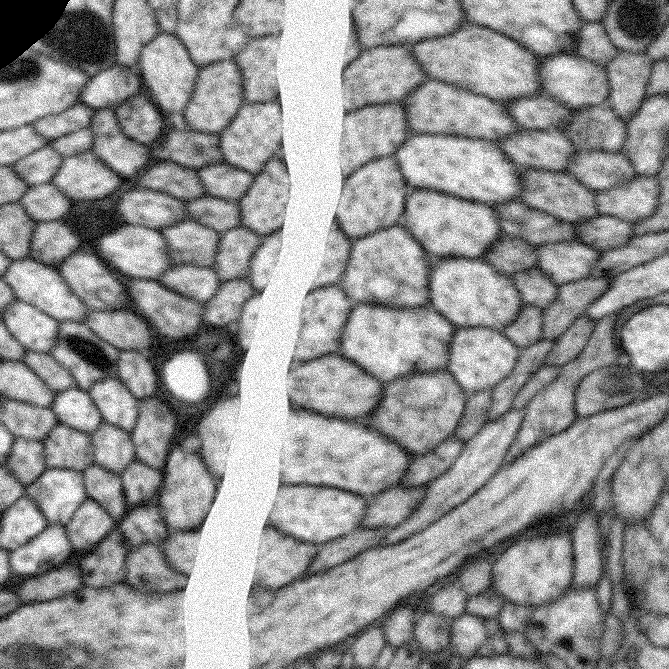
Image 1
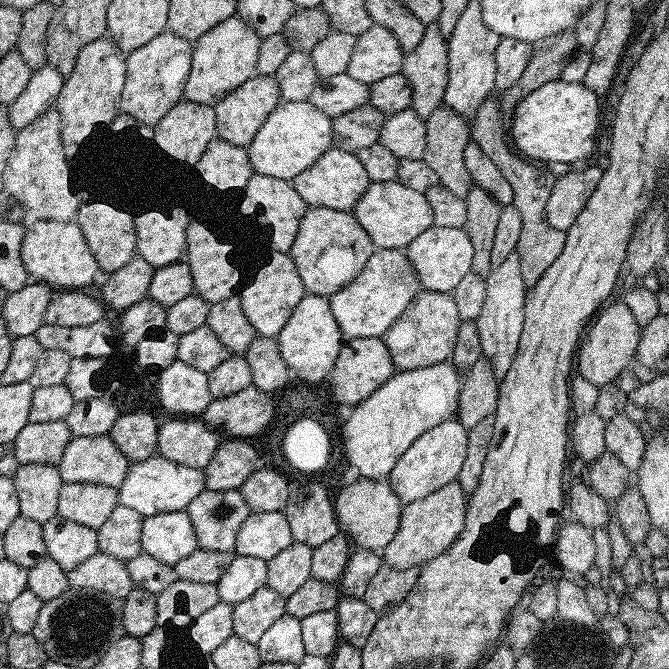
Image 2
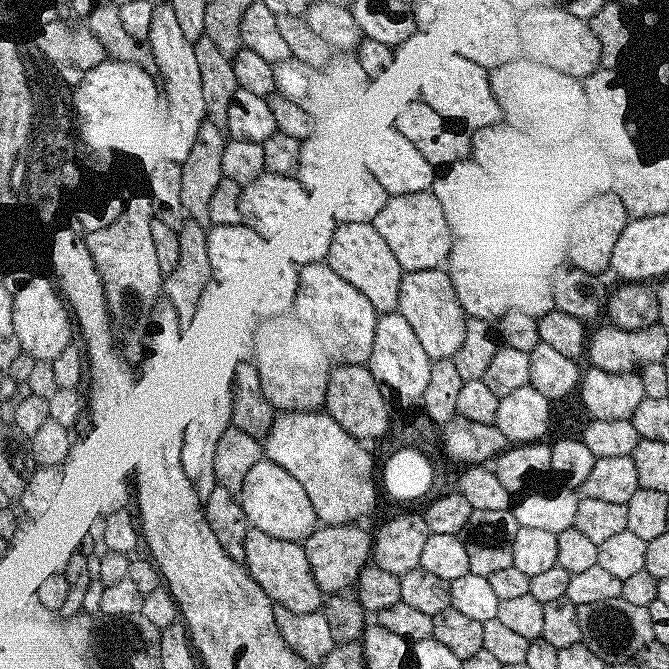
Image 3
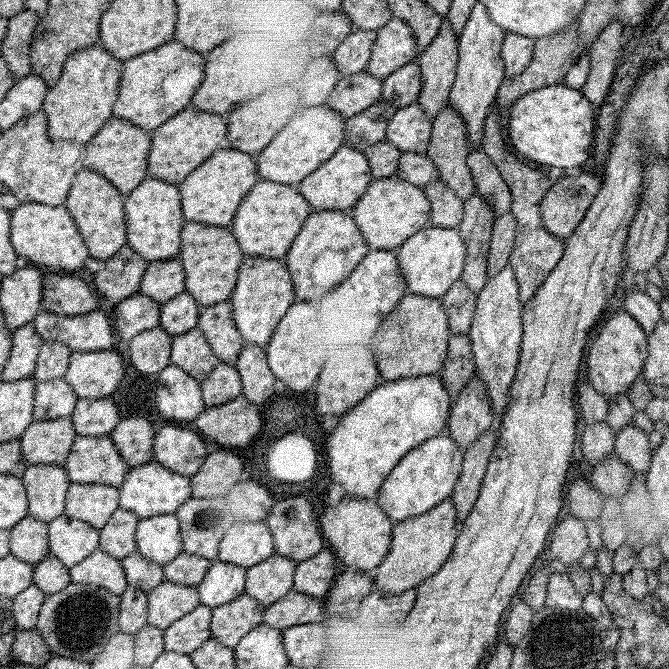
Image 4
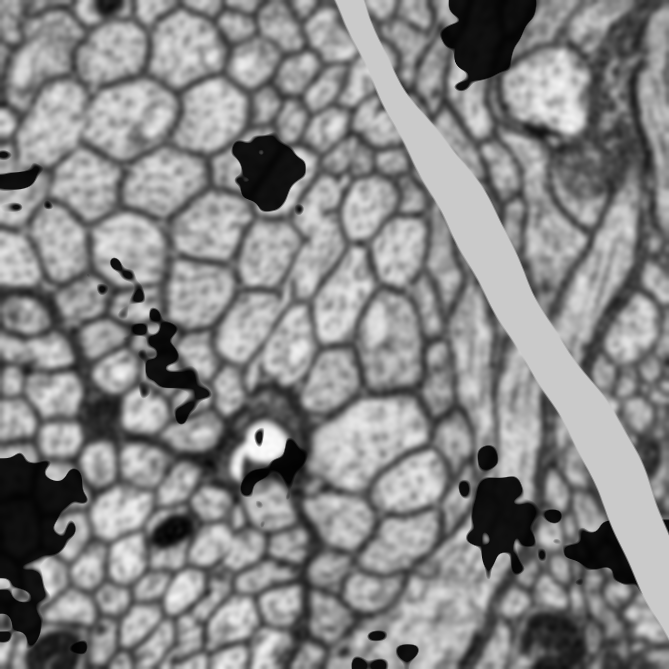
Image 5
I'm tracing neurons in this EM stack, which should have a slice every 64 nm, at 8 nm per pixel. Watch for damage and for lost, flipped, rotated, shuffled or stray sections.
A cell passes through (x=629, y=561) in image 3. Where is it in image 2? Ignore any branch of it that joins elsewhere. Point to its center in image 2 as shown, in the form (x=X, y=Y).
(x=68, y=544)

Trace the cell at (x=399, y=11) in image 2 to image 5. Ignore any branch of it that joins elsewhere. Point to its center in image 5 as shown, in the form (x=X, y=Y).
(x=414, y=45)

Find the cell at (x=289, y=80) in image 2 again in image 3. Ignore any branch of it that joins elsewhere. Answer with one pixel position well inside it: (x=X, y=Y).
(x=346, y=74)

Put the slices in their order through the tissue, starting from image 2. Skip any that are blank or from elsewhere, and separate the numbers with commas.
2, 4, 1, 5, 3

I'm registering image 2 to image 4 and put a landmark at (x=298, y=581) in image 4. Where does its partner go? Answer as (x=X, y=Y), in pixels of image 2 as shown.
(x=311, y=569)

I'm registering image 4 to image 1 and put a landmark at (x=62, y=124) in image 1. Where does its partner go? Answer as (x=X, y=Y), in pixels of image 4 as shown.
(x=19, y=360)

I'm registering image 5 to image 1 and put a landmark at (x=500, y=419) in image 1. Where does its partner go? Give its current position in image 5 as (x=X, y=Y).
(x=462, y=285)

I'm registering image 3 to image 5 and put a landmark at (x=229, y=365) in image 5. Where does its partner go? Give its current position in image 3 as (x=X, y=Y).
(x=441, y=358)

